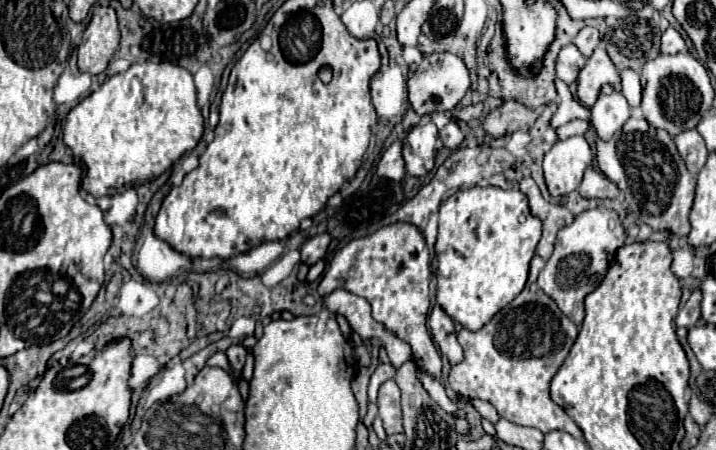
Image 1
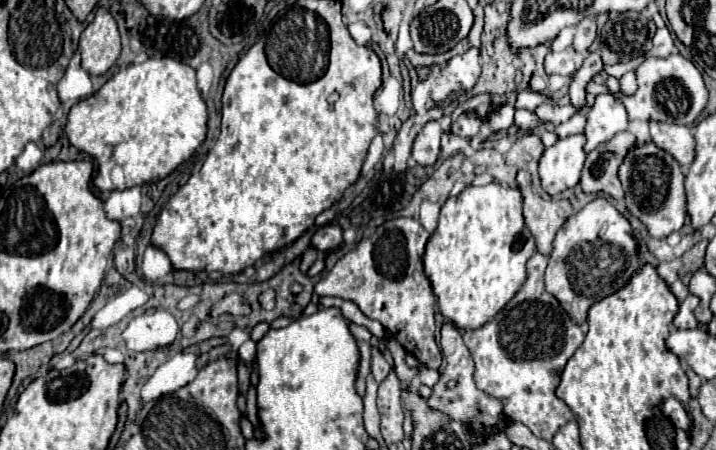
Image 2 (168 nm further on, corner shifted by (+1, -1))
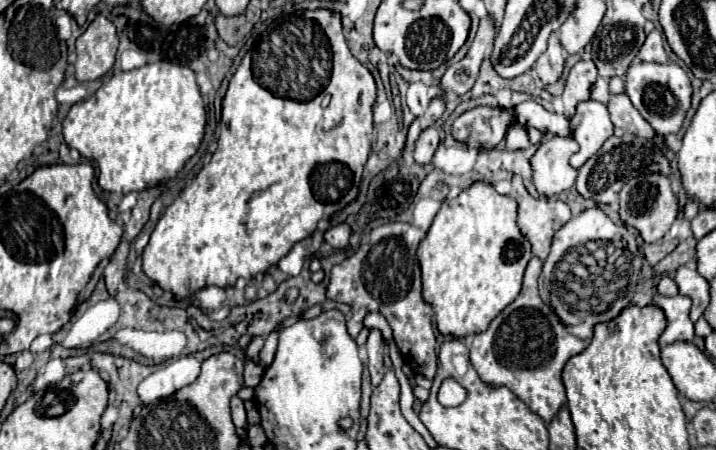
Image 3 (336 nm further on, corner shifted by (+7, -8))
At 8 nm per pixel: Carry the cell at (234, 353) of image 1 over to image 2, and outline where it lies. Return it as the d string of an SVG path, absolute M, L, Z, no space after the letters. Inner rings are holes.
M238 363L238 387L240 387L242 395L246 395L248 387L250 387L250 371L246 369L244 363Z

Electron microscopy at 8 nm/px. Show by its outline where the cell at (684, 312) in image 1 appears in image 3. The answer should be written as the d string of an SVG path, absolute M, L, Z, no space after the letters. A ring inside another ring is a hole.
M656 296L654 304L660 306L668 318L668 326L660 336L660 344L672 344L672 342L692 342L694 338L694 324L688 318L690 312L690 300L686 296L672 296L672 298L664 298L664 296Z

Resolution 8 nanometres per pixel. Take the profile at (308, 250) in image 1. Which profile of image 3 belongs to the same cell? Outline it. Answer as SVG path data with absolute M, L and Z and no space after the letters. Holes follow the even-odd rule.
M348 224L332 226L332 228L326 230L326 234L324 234L324 242L328 242L332 248L346 248L348 238L350 238L350 226L348 226Z

